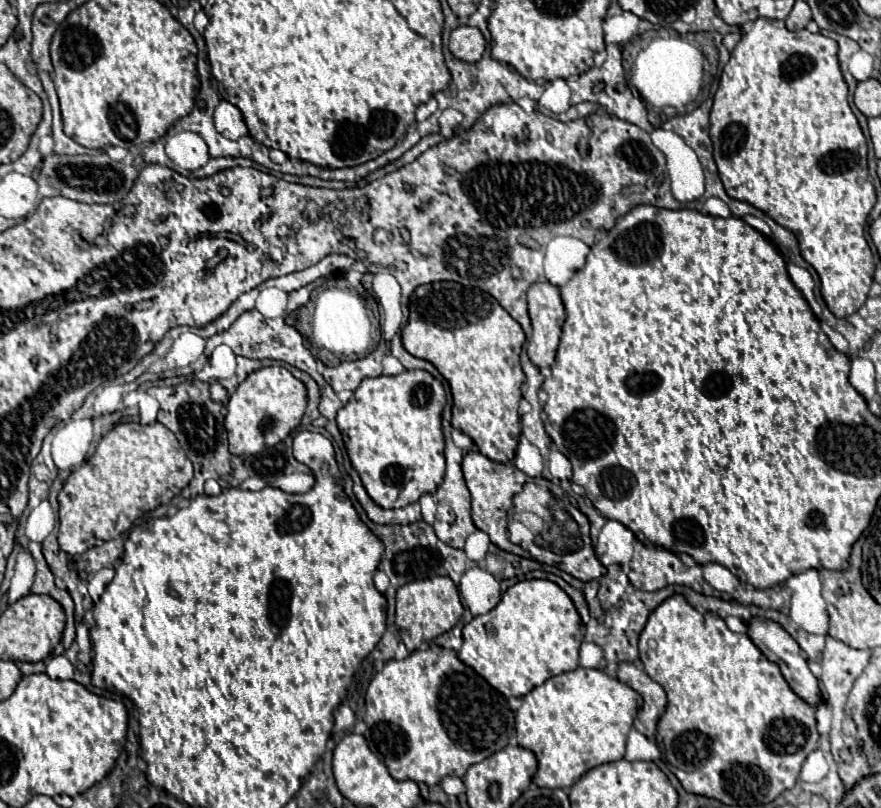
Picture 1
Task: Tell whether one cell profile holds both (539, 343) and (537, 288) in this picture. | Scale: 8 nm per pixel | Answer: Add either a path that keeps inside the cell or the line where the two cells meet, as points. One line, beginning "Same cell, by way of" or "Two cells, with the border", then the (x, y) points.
Same cell, by way of (533, 317)

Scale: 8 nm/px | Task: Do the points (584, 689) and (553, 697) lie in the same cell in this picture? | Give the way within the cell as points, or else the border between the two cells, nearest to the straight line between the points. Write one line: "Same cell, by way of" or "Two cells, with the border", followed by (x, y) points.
Same cell, by way of (568, 698)

